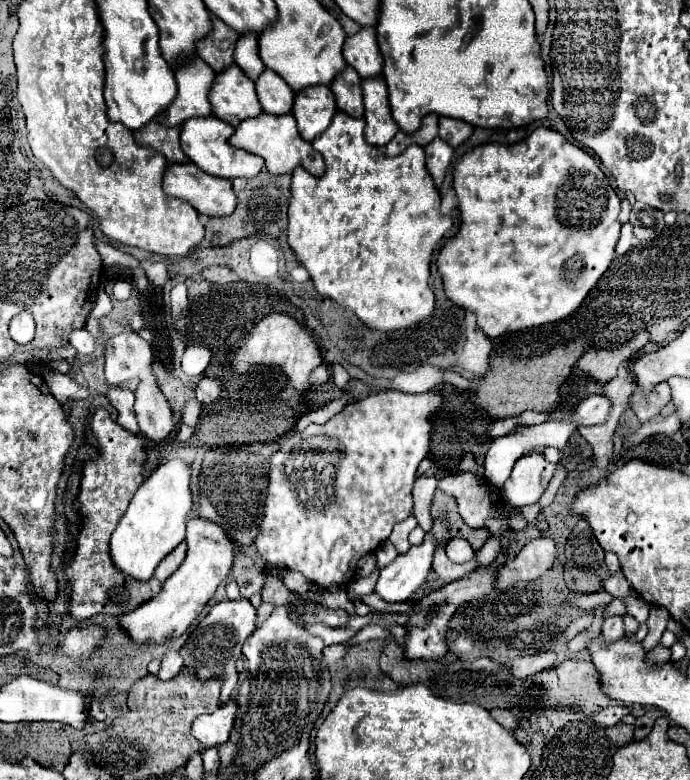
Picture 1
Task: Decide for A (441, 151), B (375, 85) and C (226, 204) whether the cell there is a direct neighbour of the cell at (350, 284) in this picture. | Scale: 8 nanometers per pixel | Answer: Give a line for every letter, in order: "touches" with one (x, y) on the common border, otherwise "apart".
A: touches (427, 169)
B: touches (365, 138)
C: apart

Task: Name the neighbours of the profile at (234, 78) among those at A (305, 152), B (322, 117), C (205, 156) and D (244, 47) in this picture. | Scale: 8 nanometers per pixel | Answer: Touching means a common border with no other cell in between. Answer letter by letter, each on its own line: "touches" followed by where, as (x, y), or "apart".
A: touches (248, 119)
B: apart
C: touches (223, 120)
D: touches (244, 72)

